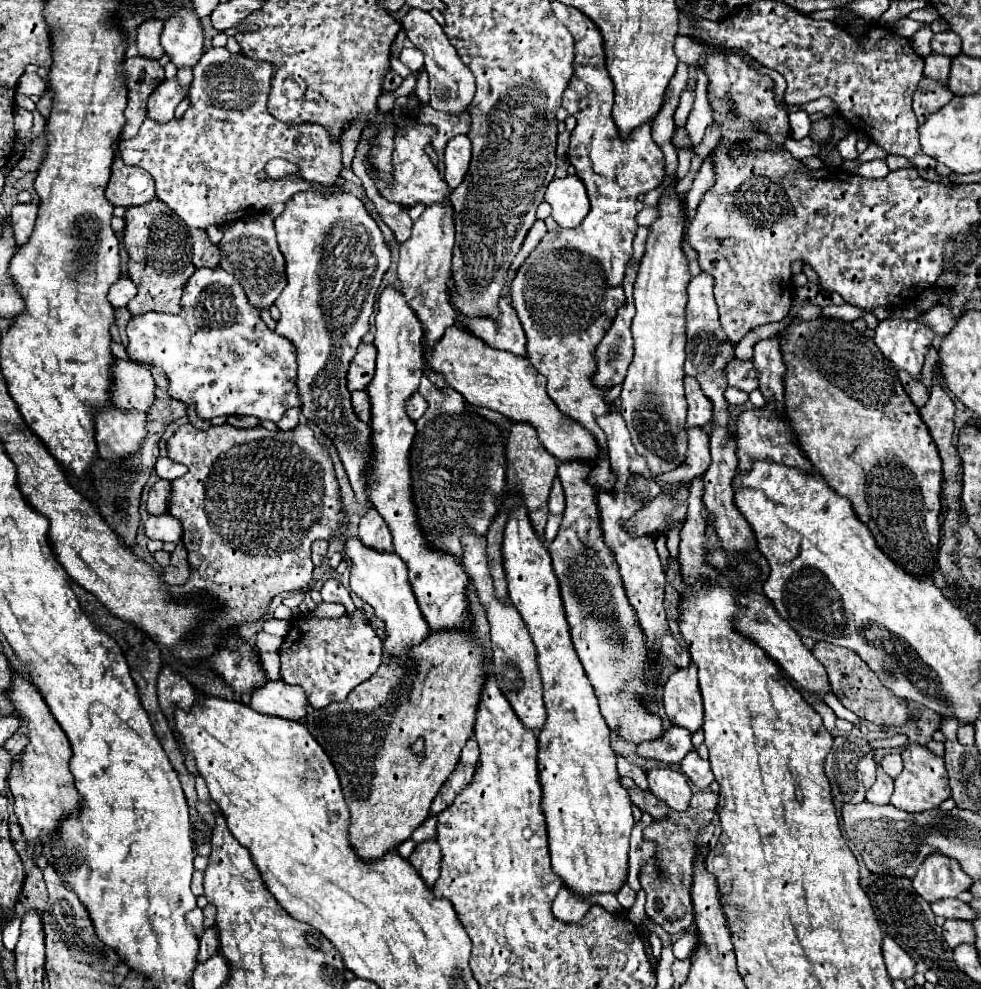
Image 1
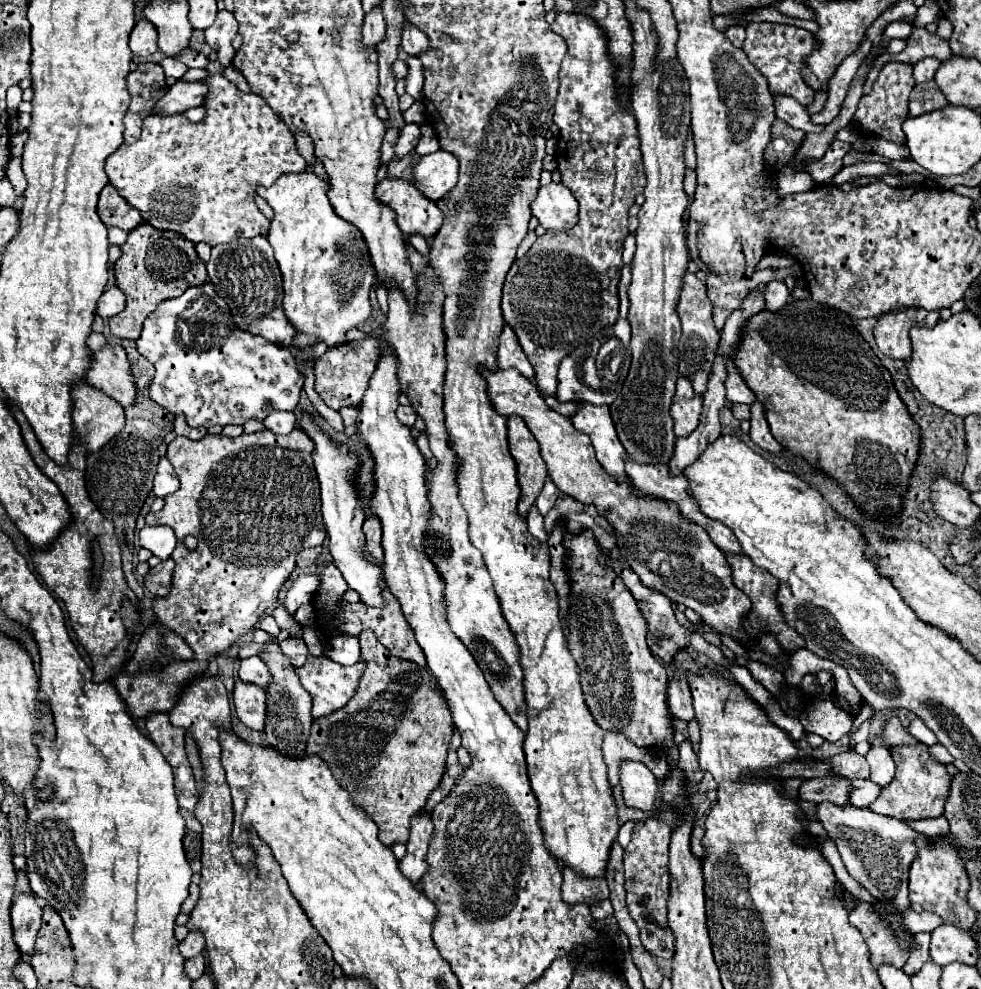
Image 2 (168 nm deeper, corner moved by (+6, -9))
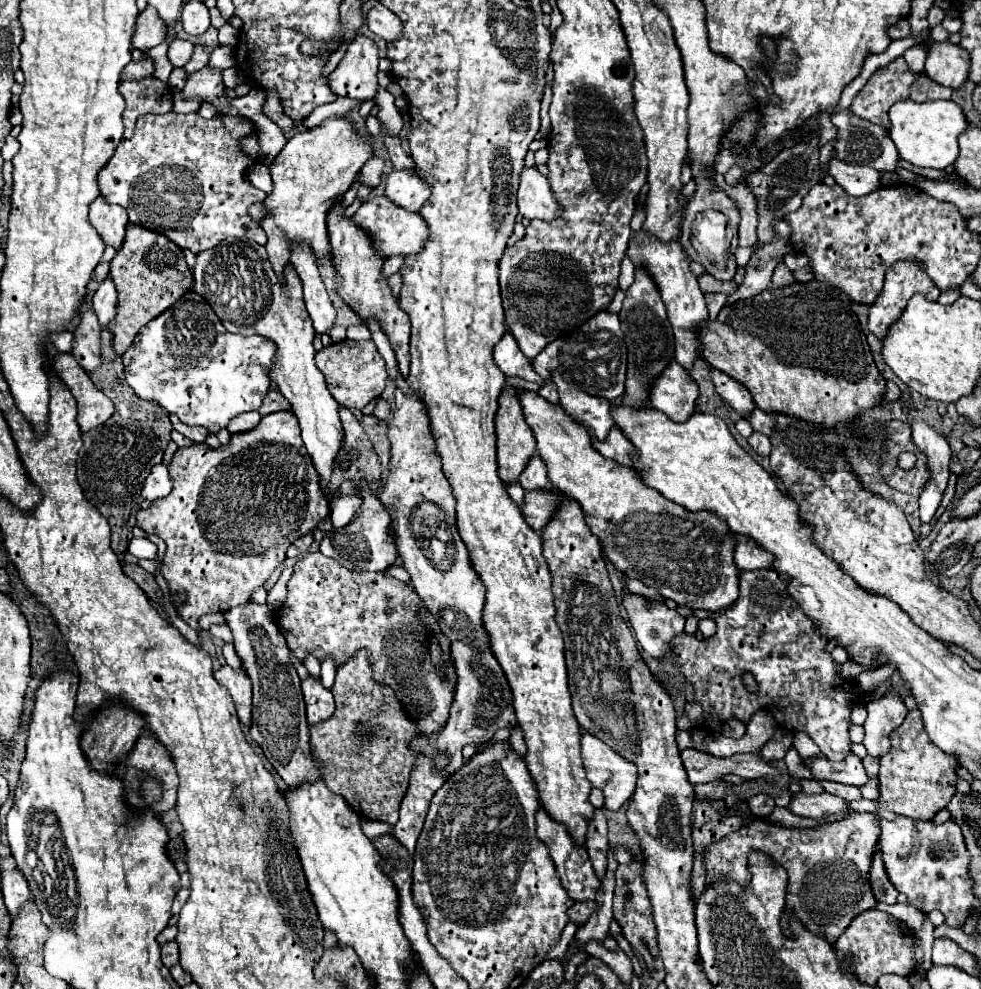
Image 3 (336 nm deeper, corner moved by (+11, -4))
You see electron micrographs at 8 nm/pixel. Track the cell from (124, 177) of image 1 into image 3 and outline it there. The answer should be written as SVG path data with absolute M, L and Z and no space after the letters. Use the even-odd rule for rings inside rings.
M103 196L95 198L89 208L89 222L99 232L99 236L105 240L105 244L119 248L125 238L125 226L129 222L127 210L123 206L107 204Z

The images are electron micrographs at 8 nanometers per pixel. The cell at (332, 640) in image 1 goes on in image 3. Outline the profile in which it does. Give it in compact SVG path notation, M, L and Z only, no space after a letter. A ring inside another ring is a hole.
M307 676L301 682L305 704L307 704L307 722L317 724L321 720L327 720L335 712L335 700L333 692L321 684L321 678Z

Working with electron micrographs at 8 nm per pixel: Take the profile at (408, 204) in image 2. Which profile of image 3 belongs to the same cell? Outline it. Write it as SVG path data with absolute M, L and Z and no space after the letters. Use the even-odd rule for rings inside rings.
M383 196L363 202L361 208L355 212L353 220L355 220L355 224L359 224L363 230L367 230L373 236L375 248L385 258L391 258L395 254L403 254L403 256L417 254L423 250L423 246L427 242L427 224L423 222L423 218L419 218L419 212L411 214L409 210L401 210L401 206L395 206L395 202L391 202L389 198L383 198Z

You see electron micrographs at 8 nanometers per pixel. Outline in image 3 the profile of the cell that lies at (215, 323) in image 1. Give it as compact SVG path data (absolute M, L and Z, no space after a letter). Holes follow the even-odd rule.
M189 290L183 294L183 298L179 298L179 302L175 302L175 306L167 308L163 314L143 326L133 346L123 354L123 362L125 378L139 398L157 402L163 406L163 410L175 414L185 424L205 426L211 432L219 432L229 424L231 418L239 416L241 412L257 410L263 404L263 398L271 388L269 374L275 364L275 342L269 342L269 338L227 332L207 300Z

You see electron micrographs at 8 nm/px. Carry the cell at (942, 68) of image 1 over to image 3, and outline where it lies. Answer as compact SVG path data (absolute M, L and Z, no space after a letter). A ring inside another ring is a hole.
M913 46L903 54L907 66L915 72L915 74L923 74L925 68L925 60L927 60L927 52L921 46Z

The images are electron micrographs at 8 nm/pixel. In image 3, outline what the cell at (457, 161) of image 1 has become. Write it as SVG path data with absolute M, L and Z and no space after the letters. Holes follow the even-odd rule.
M415 168L393 170L387 176L385 184L385 196L411 212L419 212L423 202L427 202L427 198L431 196L431 184L423 182Z

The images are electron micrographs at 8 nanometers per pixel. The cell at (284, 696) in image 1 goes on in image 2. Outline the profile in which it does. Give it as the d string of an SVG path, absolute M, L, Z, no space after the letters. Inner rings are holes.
M236 679L232 699L234 699L236 715L240 717L240 721L250 729L262 731L264 729L264 719L266 719L264 689L254 685L254 683L244 683L242 679Z

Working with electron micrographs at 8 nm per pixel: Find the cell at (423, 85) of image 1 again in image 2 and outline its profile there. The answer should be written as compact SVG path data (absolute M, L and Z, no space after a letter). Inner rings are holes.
M416 123L404 125L404 129L402 129L400 137L398 137L398 143L396 143L396 147L394 147L394 157L396 157L398 161L404 159L404 157L416 147L418 139L420 139L420 125L416 125Z

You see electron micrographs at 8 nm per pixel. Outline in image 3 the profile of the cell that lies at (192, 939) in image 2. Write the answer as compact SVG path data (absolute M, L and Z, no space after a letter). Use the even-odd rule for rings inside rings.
M175 940L173 942L167 942L165 946L161 946L161 960L163 960L163 964L167 968L179 964L179 946L177 946Z

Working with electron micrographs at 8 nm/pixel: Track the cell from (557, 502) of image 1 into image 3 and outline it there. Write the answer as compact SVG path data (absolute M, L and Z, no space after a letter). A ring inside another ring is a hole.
M537 454L529 460L527 468L523 470L523 474L519 478L519 484L523 486L525 492L547 488L547 470L545 470L543 460Z

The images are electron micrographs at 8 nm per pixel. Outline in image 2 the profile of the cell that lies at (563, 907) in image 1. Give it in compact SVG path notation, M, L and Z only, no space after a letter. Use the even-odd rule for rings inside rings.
M564 867L562 871L564 883L562 883L562 899L570 905L574 903L594 903L609 898L609 889L606 879L586 879L580 873L576 873L570 867Z

